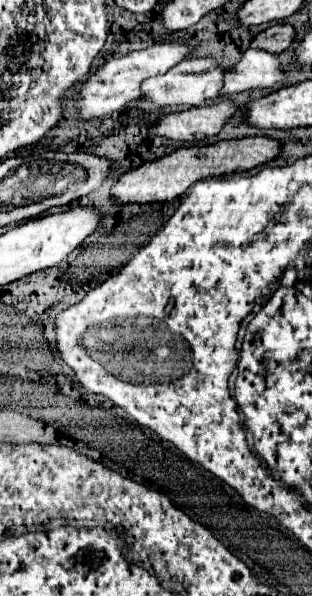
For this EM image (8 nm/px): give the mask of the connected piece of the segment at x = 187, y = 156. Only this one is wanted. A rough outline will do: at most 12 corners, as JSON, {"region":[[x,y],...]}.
{"region":[[242,137],[124,173],[120,203],[174,201],[194,183],[270,163],[272,137]]}

